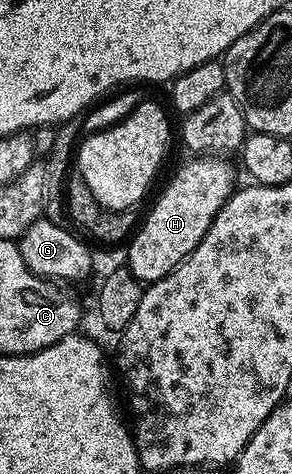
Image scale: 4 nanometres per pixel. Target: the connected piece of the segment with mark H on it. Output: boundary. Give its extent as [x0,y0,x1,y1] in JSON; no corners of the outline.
[125,157,236,285]

